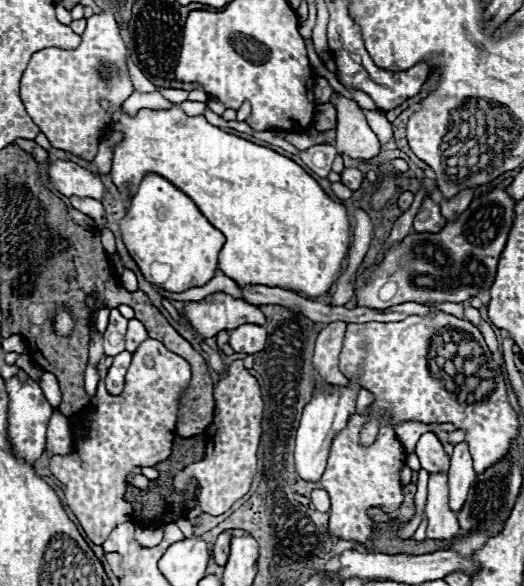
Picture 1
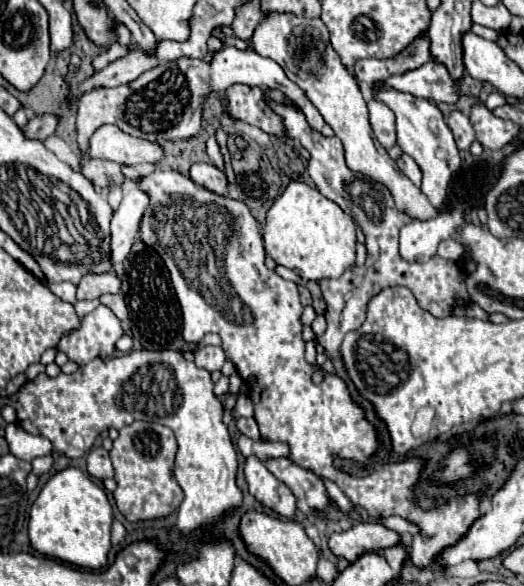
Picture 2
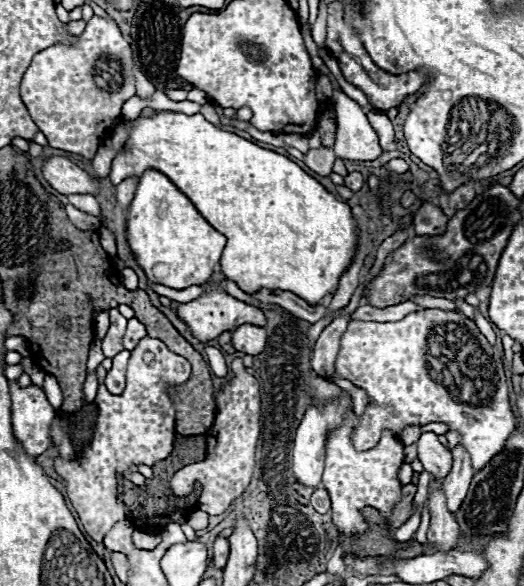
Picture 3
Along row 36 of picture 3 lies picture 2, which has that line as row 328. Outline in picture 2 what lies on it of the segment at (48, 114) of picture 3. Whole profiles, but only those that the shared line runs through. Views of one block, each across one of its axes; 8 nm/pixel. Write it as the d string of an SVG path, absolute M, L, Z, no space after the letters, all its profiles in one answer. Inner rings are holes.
M100 304L94 312L82 318L82 326L78 330L62 334L54 348L58 352L66 352L68 360L84 366L94 358L110 358L120 336L124 336L120 320L108 306Z

